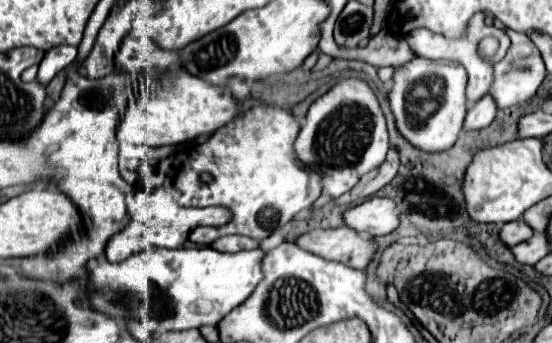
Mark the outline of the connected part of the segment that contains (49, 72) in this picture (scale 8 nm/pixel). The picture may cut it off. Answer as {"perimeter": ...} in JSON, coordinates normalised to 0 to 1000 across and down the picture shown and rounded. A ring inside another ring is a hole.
{"perimeter":[[[109,131],[83,149],[69,201],[69,236],[76,248],[87,248],[105,207],[123,195],[138,172],[138,155],[141,155],[141,137],[127,137],[127,131]]]}

